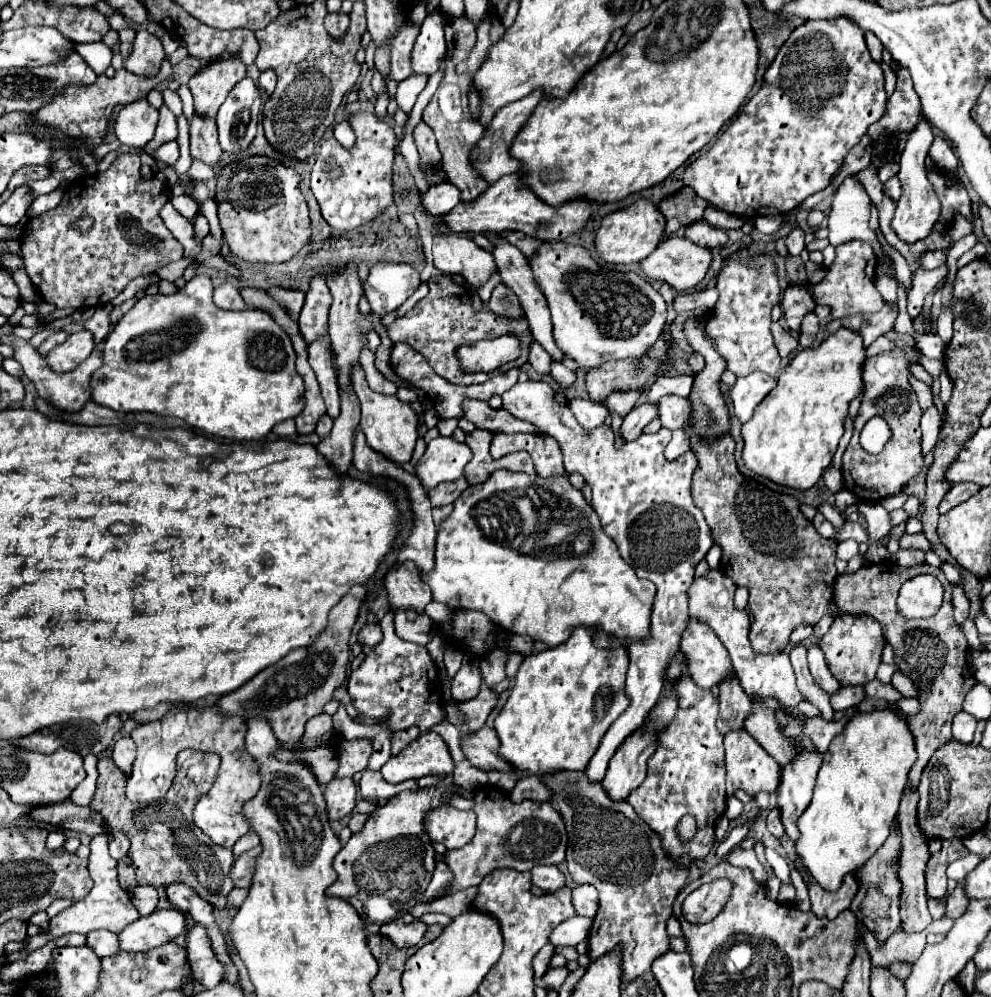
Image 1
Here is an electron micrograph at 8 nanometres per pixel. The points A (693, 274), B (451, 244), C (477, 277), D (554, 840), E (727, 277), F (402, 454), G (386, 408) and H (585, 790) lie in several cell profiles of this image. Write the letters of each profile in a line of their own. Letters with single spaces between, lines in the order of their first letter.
A
B C
D
E
F G
H

